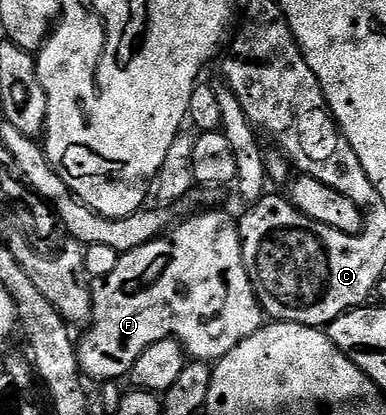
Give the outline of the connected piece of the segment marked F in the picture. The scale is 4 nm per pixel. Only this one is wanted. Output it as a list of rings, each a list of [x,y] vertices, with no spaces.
[[[204,211],[201,215],[190,216],[185,223],[178,223],[167,233],[161,235],[160,238],[150,241],[133,251],[123,252],[118,261],[118,265],[114,265],[114,273],[95,280],[91,284],[92,306],[90,308],[90,324],[92,323],[92,328],[84,336],[79,336],[78,339],[80,369],[89,380],[90,378],[100,379],[99,381],[123,380],[123,375],[125,378],[131,372],[134,361],[138,361],[138,357],[142,357],[144,350],[163,339],[179,339],[185,352],[193,360],[215,361],[226,357],[226,353],[230,353],[230,349],[234,349],[234,345],[246,341],[246,337],[258,333],[260,328],[265,326],[266,316],[264,314],[264,308],[260,306],[258,297],[254,293],[252,282],[250,281],[248,270],[242,257],[242,241],[240,240],[240,229],[237,220],[235,218],[231,219],[224,211]]]

